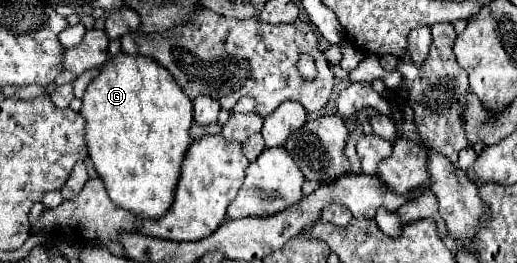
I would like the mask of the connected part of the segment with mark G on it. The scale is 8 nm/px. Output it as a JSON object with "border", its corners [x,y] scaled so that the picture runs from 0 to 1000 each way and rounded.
{"border":[[[230,202],[211,217],[161,361],[157,437],[164,452],[172,597],[199,681],[215,764],[273,825],[308,833],[319,817],[335,772],[335,726],[346,681],[354,589],[369,551],[366,483],[373,468],[373,384],[362,369],[338,293],[319,270],[311,240],[277,209]]]}

